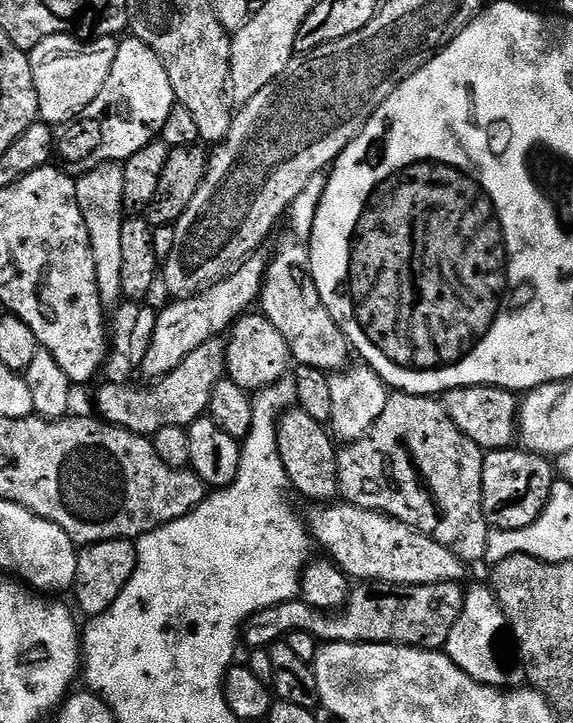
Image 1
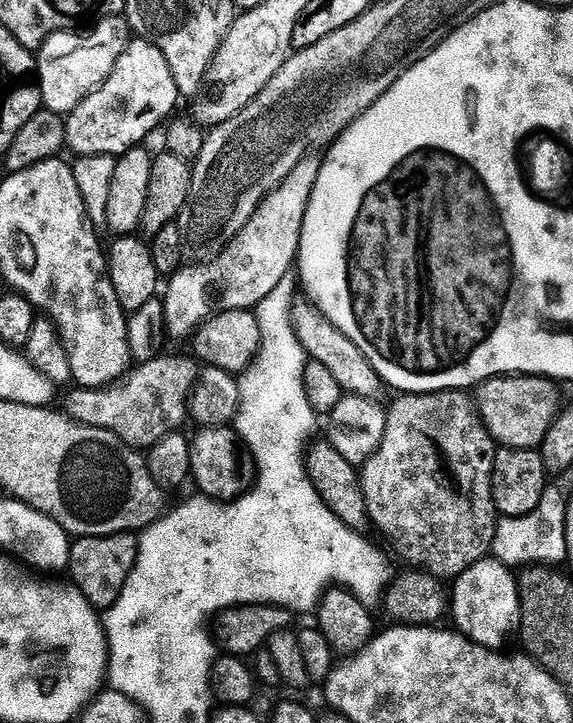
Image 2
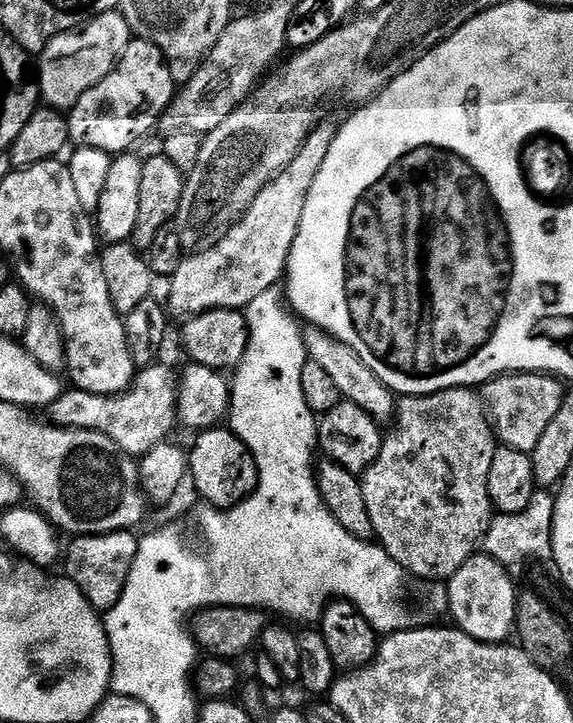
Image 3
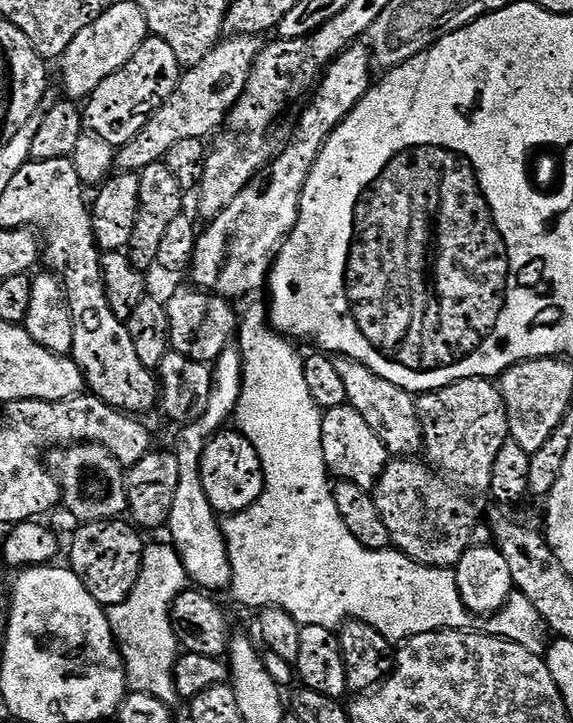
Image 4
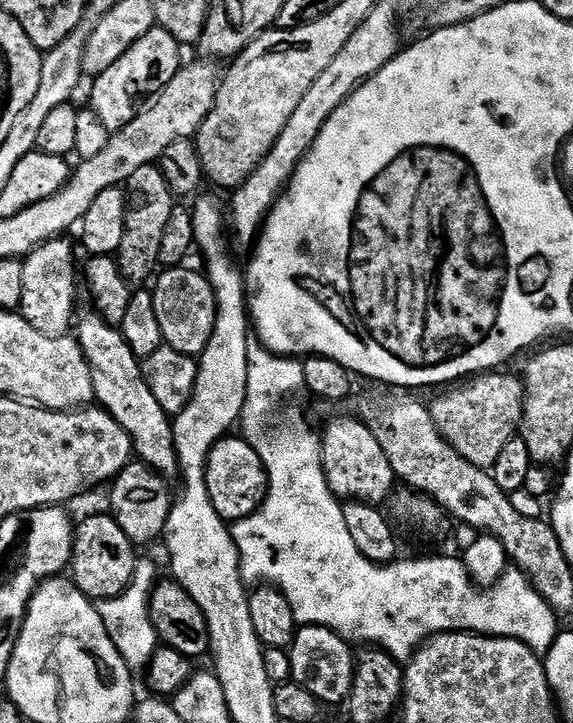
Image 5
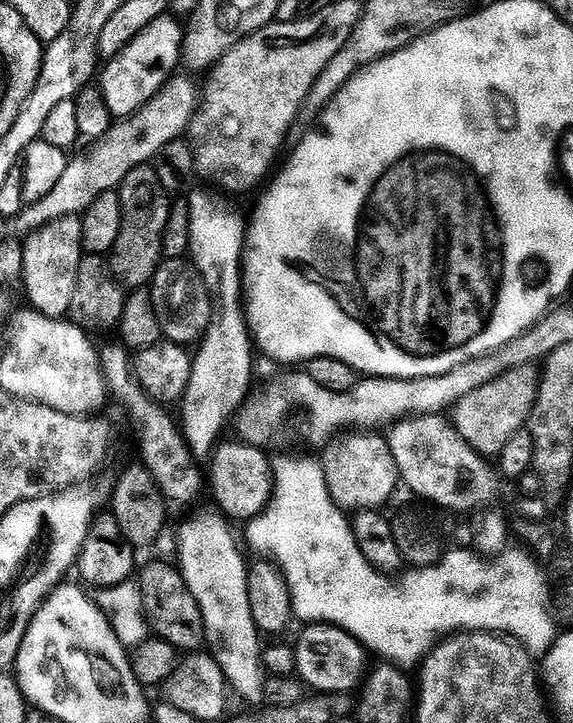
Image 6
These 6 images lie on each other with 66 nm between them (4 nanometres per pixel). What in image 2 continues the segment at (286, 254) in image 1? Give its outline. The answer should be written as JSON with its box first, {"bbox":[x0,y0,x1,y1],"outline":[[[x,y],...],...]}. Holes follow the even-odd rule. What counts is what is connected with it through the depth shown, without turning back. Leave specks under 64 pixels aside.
{"bbox":[292,301,382,398],"outline":[[[309,301],[295,303],[292,307],[292,328],[296,332],[296,337],[301,347],[304,348],[304,355],[308,360],[317,360],[330,370],[330,374],[334,374],[338,386],[344,389],[345,393],[366,396],[369,398],[379,397],[380,388],[382,389],[382,381],[379,374],[370,366],[370,362],[362,354],[362,350],[358,350],[358,346],[354,346],[354,342],[350,342],[350,338],[346,338],[346,334],[342,334],[342,330],[338,330],[324,317],[320,309]]]}

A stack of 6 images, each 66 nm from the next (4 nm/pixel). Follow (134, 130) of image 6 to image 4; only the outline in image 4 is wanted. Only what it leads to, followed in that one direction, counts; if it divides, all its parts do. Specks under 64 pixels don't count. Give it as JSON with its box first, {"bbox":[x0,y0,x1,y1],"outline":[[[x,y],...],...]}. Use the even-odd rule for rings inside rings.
{"bbox":[115,35,261,174],"outline":[[[233,35],[217,43],[210,54],[202,58],[202,62],[191,65],[181,75],[175,90],[165,96],[159,107],[145,119],[136,136],[119,145],[115,153],[115,167],[121,173],[139,174],[151,163],[163,161],[167,151],[181,140],[203,141],[207,138],[220,122],[225,121],[226,115],[236,104],[261,47],[261,41],[255,35]]]}

